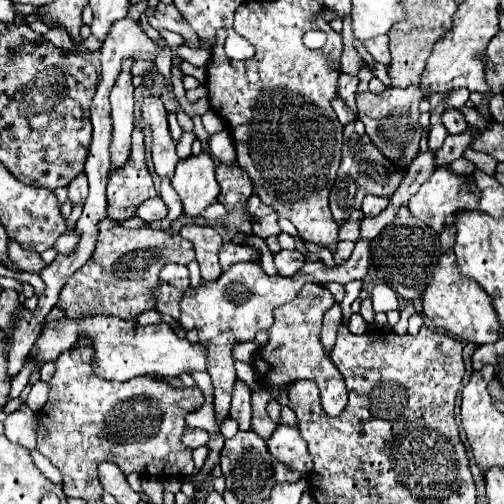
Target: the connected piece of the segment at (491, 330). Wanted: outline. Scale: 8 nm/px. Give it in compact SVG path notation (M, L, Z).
M453 250L441 254L439 264L435 266L433 278L423 294L423 314L433 322L435 328L459 336L461 340L475 344L499 340L499 320L495 316L495 310L491 308L491 302L473 280L467 280L467 276L459 274Z

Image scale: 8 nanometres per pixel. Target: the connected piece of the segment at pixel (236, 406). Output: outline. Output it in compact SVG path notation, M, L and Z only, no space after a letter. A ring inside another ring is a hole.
M241 380L233 388L231 418L237 420L239 430L249 430L251 428L251 388Z

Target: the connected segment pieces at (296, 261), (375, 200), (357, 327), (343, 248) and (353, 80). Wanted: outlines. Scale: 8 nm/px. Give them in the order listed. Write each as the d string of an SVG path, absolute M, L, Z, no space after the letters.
M281 250L275 254L275 266L281 276L293 276L305 264L305 256L299 250Z
M365 196L365 200L363 200L363 214L365 216L377 216L381 210L385 210L389 206L389 198L385 198L385 196Z
M354 313L350 317L348 328L353 334L363 334L367 330L367 322L363 320L362 316L359 313Z
M339 242L337 244L337 252L335 252L335 264L341 266L351 256L353 248L355 248L355 242Z
M341 74L339 76L339 84L337 84L337 92L339 96L347 102L347 106L357 113L355 90L357 90L357 84L359 84L359 78L357 76L349 76L349 74Z

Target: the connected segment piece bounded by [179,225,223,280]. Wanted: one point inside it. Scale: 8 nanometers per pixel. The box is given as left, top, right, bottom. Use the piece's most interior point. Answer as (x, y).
(206, 241)

